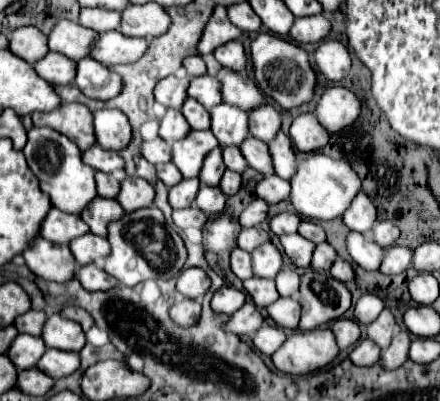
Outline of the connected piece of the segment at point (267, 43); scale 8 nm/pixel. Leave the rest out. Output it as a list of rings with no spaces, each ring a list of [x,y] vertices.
[[[261,32],[251,42],[251,58],[253,58],[253,68],[255,68],[255,80],[261,92],[273,98],[283,110],[293,110],[311,102],[315,94],[315,86],[317,86],[317,76],[309,64],[309,54],[301,46],[285,38],[279,38],[275,34]]]

